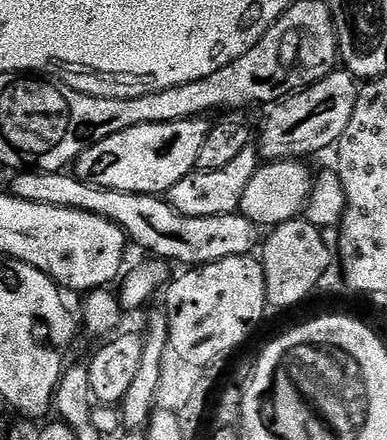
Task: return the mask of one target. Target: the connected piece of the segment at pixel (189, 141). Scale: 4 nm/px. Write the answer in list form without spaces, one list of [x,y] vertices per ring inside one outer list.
[[[204,117],[182,121],[166,121],[158,125],[134,125],[134,129],[122,129],[106,141],[98,141],[86,149],[74,164],[77,179],[111,191],[125,191],[135,195],[163,196],[182,177],[196,170],[198,153],[206,142],[210,123]]]

